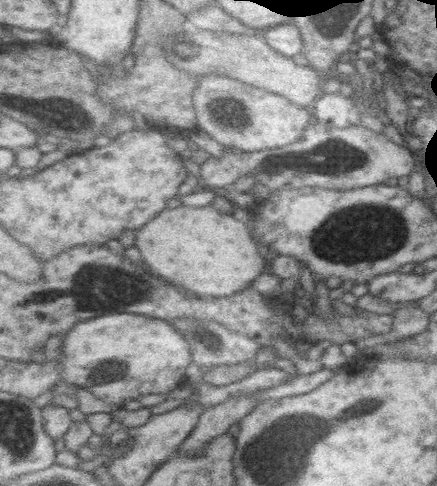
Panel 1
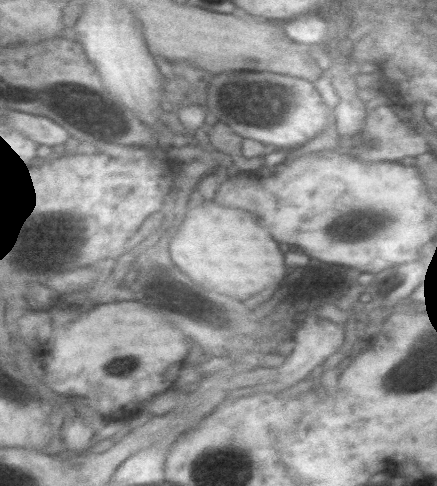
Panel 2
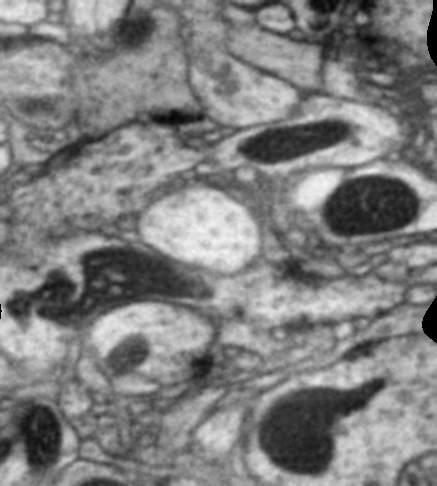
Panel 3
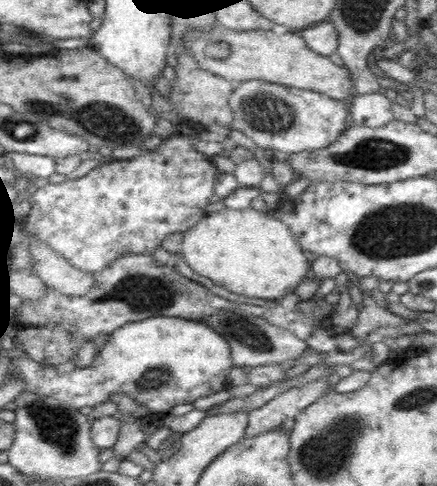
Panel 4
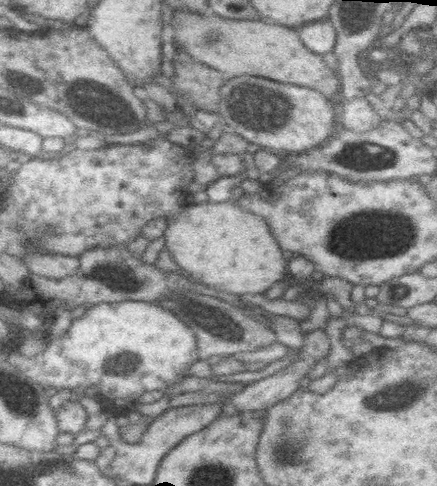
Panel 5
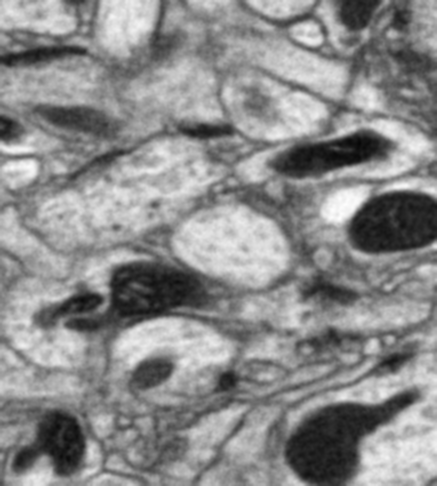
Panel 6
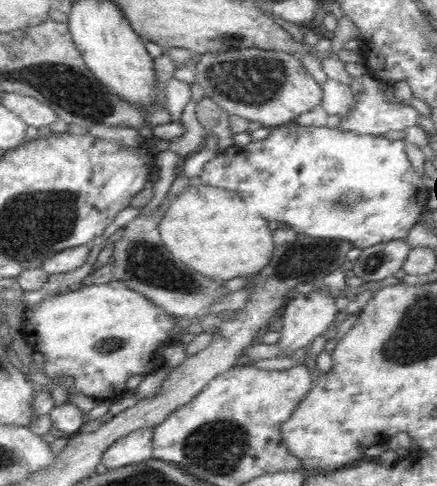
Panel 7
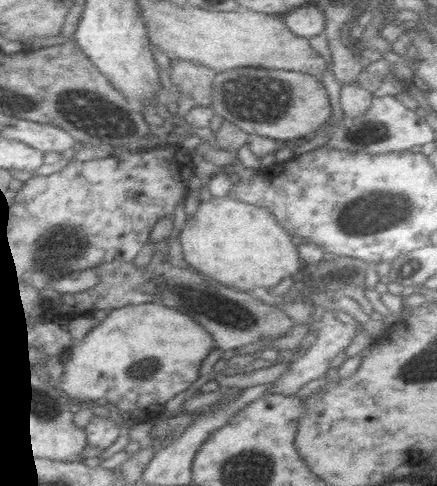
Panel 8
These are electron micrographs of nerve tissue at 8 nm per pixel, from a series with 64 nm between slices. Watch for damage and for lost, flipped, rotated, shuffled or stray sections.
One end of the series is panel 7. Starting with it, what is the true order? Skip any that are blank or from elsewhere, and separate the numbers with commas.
7, 2, 8, 5, 4, 1, 6, 3

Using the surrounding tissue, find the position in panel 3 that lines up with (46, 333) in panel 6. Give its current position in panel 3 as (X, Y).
(19, 322)

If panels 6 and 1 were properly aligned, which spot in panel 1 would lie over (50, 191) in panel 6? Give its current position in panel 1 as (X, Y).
(18, 183)

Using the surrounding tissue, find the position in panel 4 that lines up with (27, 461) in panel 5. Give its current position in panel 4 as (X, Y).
(64, 483)

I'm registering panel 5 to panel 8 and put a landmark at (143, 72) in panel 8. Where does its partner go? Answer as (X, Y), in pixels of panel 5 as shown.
(153, 70)

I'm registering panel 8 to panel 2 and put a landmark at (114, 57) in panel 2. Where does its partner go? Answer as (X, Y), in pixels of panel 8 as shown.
(117, 61)

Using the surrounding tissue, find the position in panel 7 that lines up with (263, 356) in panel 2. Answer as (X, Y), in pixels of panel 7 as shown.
(253, 333)

